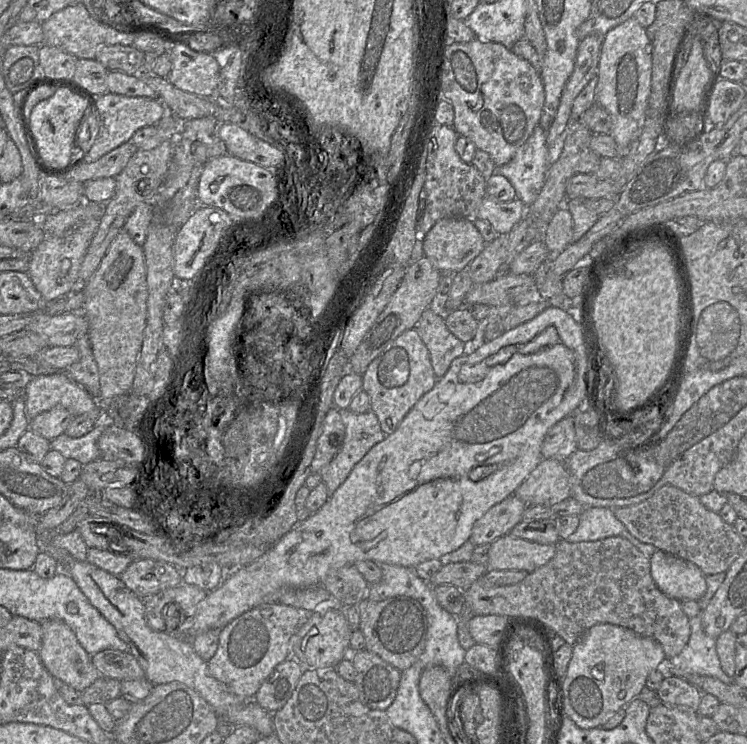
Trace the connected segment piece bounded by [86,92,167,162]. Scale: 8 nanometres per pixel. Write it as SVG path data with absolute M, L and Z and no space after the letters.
M106 92L96 96L96 107L100 115L98 136L87 153L87 161L93 162L129 141L134 133L142 127L156 125L167 114L167 109L159 99L148 97L129 97Z

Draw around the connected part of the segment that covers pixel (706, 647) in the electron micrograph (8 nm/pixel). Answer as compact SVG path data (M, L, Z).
M701 612L690 619L690 637L684 649L675 657L666 659L666 673L687 678L690 675L711 676L724 683L731 683L721 668L716 652L716 639L708 636L702 627Z

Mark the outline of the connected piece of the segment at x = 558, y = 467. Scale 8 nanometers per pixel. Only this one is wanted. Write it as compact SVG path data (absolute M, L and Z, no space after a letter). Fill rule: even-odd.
M543 459L514 495L528 505L552 506L571 497L571 479L565 461Z

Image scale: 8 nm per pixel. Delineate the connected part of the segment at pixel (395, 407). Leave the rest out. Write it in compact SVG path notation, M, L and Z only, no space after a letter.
M414 328L403 332L388 344L362 375L362 389L370 398L370 409L387 436L395 432L407 413L436 382L429 351Z

